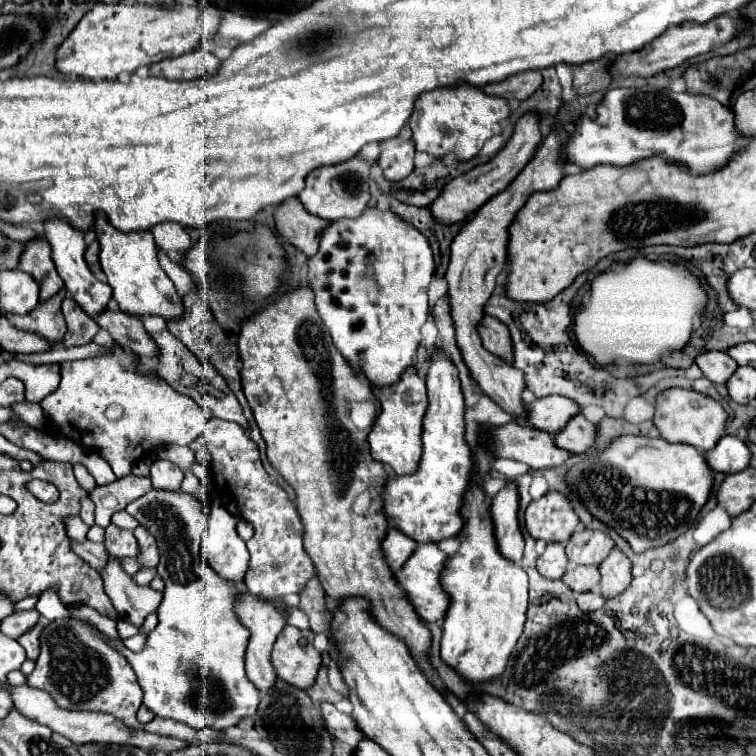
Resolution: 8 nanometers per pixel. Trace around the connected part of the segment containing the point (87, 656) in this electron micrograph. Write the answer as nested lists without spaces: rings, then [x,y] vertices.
[[[59,619],[43,629],[41,655],[35,663],[35,671],[27,677],[27,685],[51,693],[55,703],[63,709],[109,713],[131,729],[151,731],[151,733],[181,739],[187,743],[199,743],[199,741],[209,741],[209,739],[217,737],[217,733],[211,729],[195,731],[195,729],[191,729],[183,723],[175,723],[175,721],[153,719],[147,725],[139,723],[137,709],[139,709],[143,691],[137,683],[133,669],[115,649],[111,649],[107,643],[103,643],[91,627],[87,627],[85,623],[75,621],[75,619]]]

